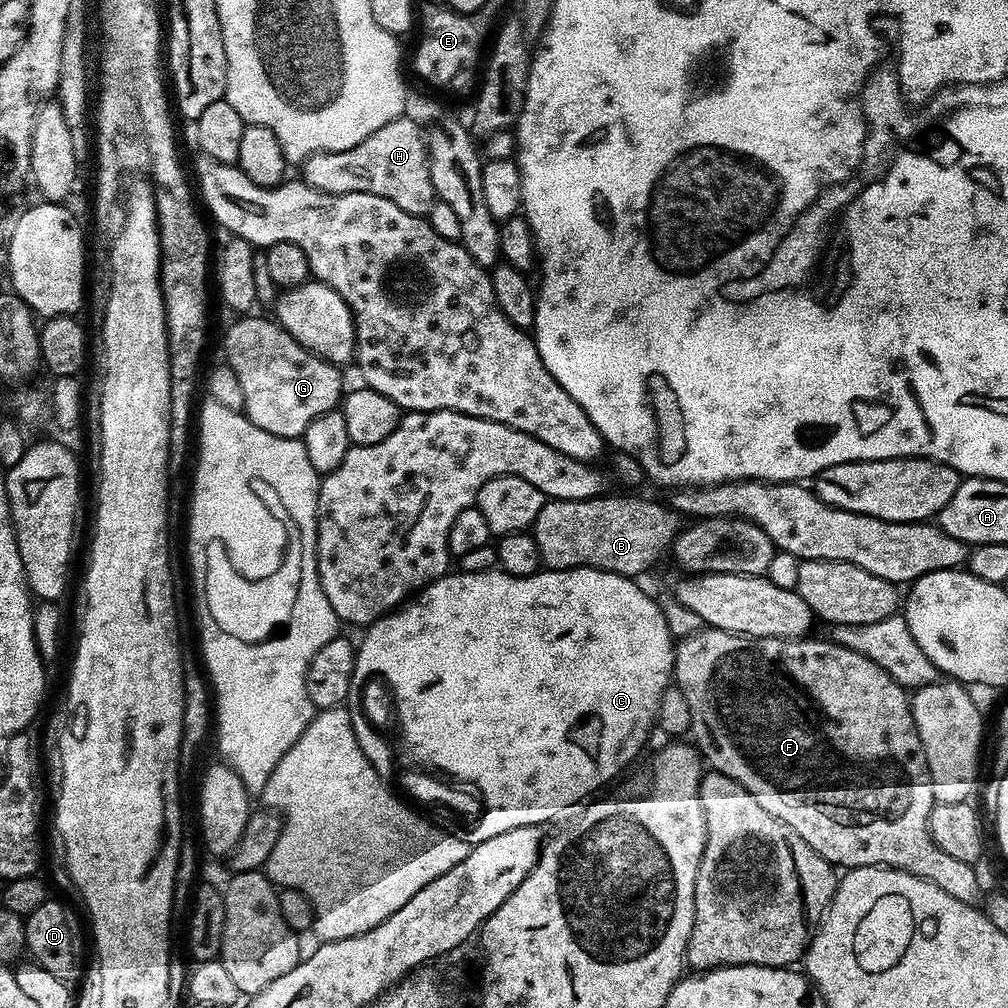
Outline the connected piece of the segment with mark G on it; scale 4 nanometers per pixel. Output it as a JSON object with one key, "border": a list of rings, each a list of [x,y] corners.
{"border":[[[248,314],[243,318],[236,318],[224,336],[224,352],[228,355],[225,356],[226,363],[232,367],[234,374],[238,374],[238,383],[242,385],[243,413],[250,422],[254,422],[254,426],[270,434],[303,437],[310,422],[314,422],[314,418],[333,411],[341,403],[341,369],[302,347],[275,319],[263,320],[256,315]]]}

